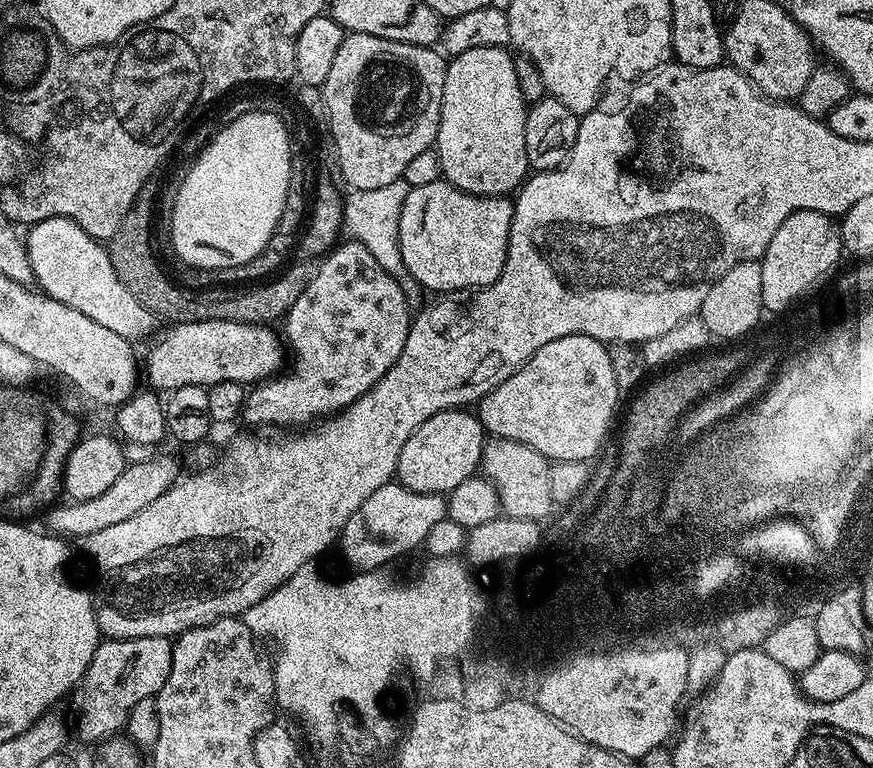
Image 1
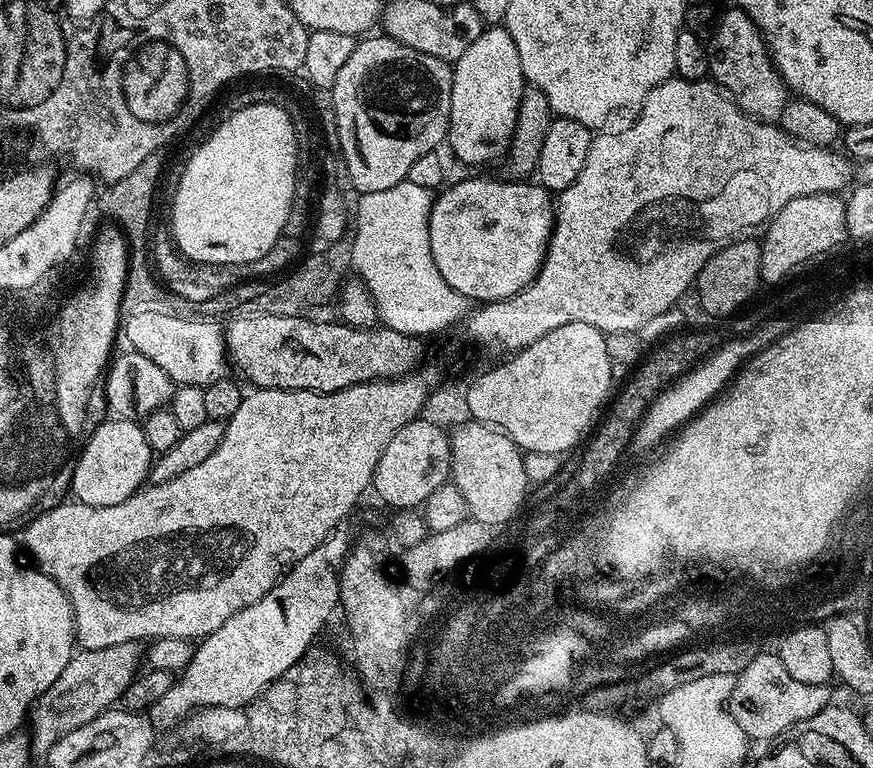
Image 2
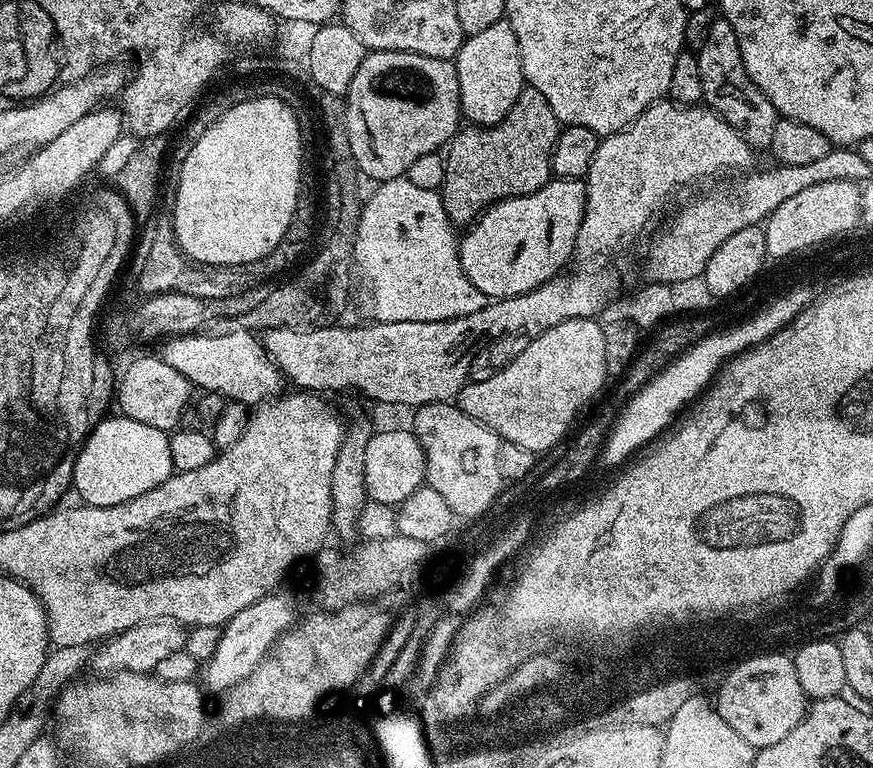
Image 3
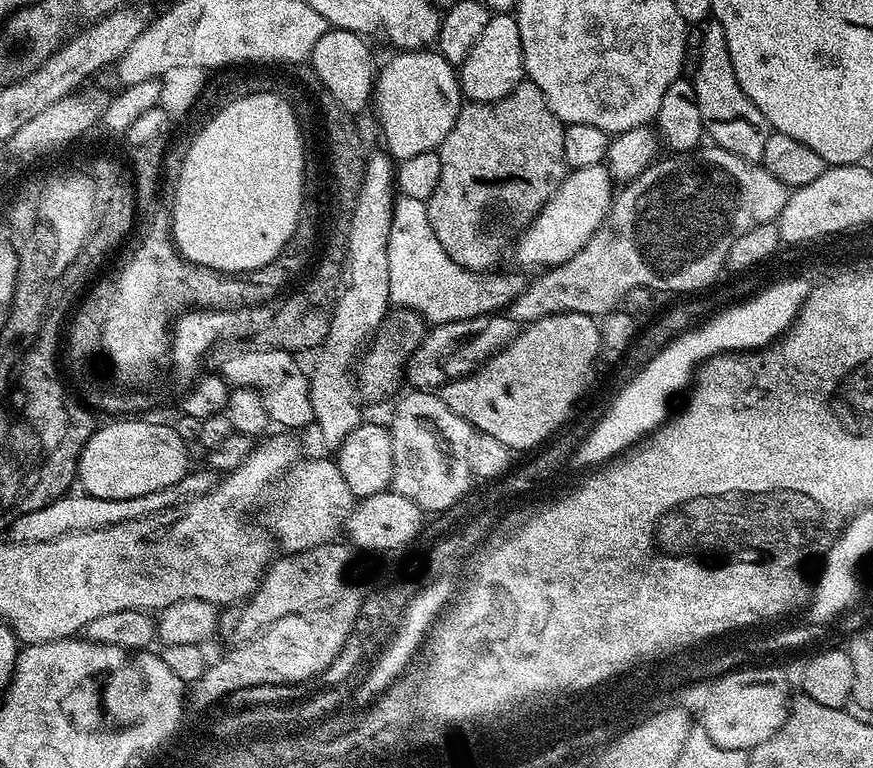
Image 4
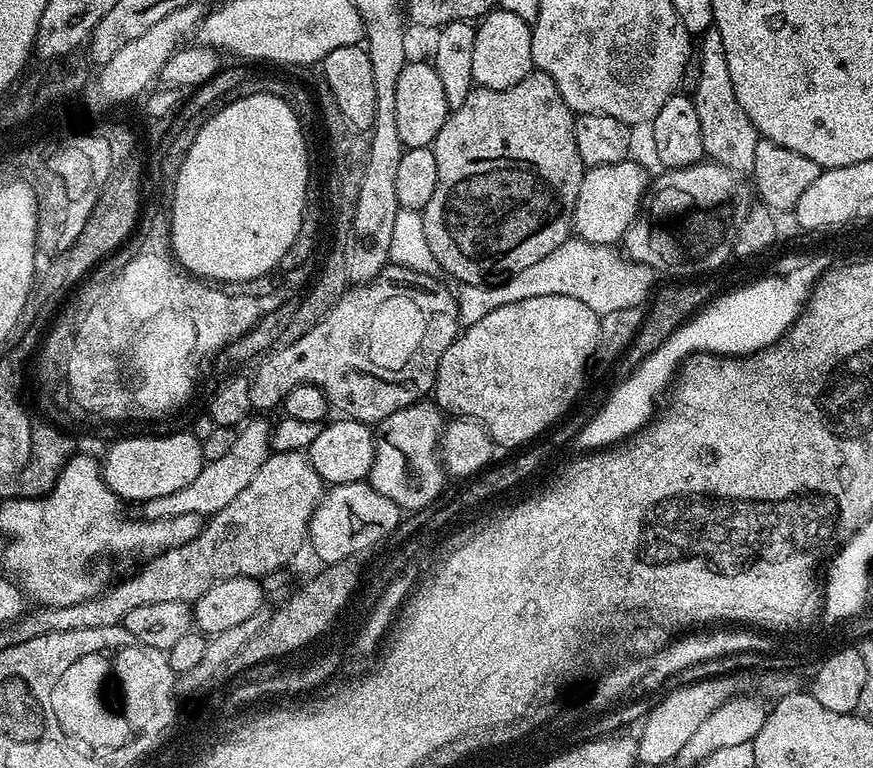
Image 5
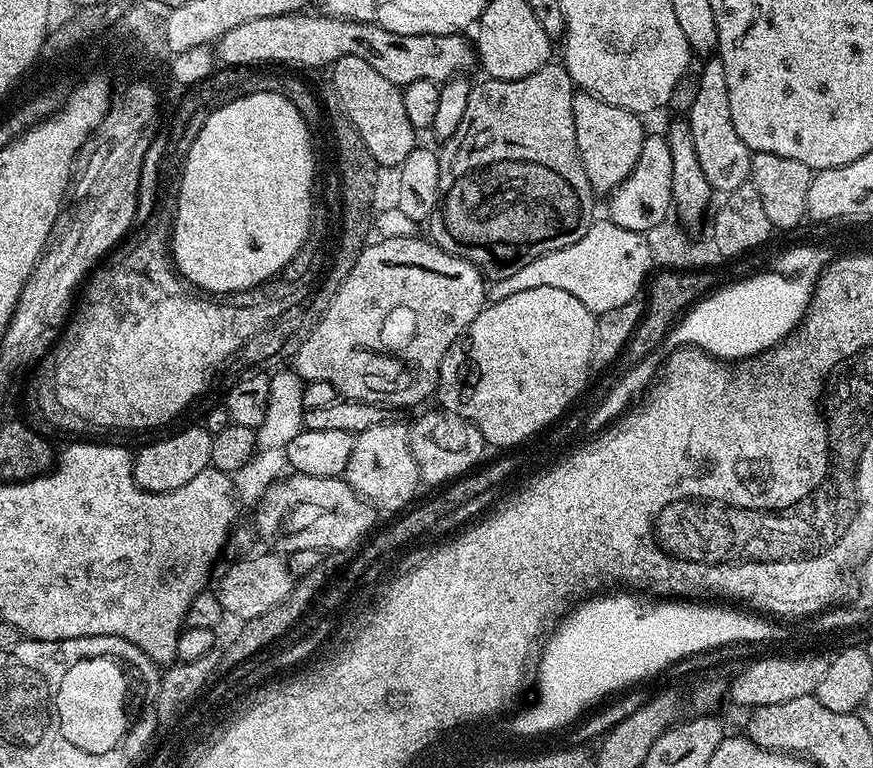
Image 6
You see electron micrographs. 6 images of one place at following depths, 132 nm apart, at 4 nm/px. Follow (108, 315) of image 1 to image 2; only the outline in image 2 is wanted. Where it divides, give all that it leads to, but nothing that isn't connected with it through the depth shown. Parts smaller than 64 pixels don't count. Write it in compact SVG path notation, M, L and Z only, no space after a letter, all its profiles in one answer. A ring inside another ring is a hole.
M136 310L132 317L122 324L123 339L128 339L127 347L142 354L158 366L172 379L173 385L199 385L218 382L230 372L228 345L224 343L224 328L215 319L195 318L187 320L184 316L175 316L172 312L150 312L154 310Z

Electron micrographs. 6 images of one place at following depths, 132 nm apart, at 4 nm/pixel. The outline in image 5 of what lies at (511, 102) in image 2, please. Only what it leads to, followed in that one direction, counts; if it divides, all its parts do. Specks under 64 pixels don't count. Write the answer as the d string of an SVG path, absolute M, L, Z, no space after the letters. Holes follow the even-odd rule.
M493 10L476 24L474 38L474 74L473 85L490 90L506 90L506 86L514 86L514 82L522 82L534 70L532 63L532 25L522 22L518 14Z

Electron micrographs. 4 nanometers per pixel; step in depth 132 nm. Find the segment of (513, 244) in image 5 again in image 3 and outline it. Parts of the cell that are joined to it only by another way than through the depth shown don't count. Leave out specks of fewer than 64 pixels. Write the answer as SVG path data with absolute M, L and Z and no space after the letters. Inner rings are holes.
M525 86L518 94L518 102L502 118L502 122L487 126L464 126L452 137L444 156L444 186L439 194L444 199L444 209L448 219L456 226L467 226L492 204L499 200L509 200L512 196L534 194L534 190L543 188L552 174L552 151L556 139L560 136L562 125L559 118L550 110L550 102L530 86Z

